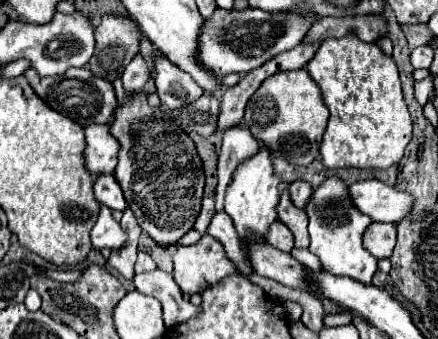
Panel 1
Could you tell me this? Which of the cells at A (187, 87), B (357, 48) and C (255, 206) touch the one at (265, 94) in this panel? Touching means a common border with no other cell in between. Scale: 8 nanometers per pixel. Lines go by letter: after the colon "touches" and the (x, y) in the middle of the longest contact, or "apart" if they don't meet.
A: apart
B: touches (325, 106)
C: touches (267, 146)

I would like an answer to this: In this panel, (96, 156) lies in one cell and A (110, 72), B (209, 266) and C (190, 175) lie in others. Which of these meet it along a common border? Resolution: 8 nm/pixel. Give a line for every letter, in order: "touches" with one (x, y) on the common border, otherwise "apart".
A: apart
B: apart
C: touches (119, 146)

